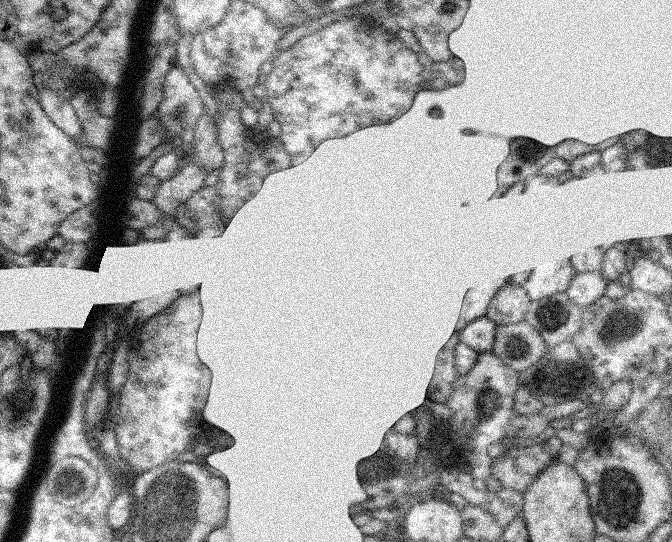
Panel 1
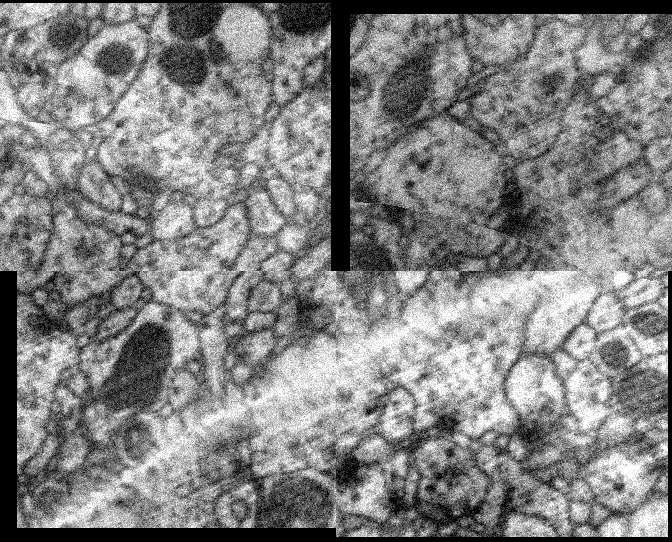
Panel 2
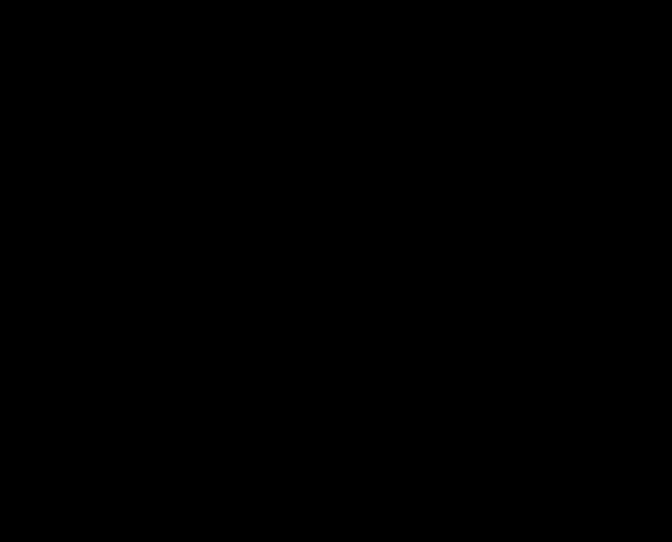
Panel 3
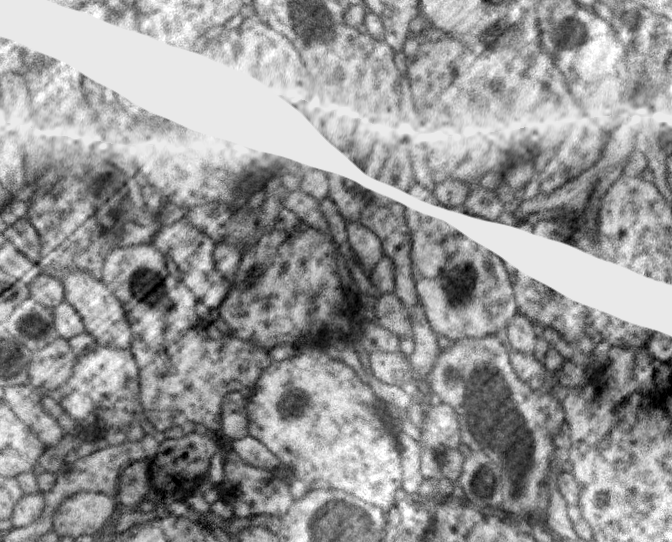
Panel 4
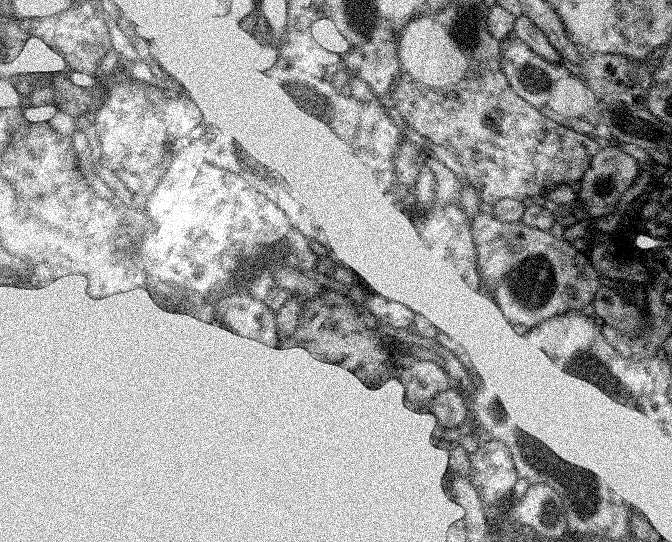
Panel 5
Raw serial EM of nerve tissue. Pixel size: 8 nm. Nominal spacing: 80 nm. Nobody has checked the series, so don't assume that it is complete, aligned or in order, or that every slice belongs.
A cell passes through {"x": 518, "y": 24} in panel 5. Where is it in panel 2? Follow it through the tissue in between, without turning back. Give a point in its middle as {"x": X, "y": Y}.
{"x": 120, "y": 8}

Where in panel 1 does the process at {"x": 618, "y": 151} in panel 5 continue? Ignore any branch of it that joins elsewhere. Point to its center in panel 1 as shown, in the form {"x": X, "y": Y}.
{"x": 62, "y": 113}

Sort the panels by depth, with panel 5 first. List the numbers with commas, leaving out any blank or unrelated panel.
5, 4, 2, 1

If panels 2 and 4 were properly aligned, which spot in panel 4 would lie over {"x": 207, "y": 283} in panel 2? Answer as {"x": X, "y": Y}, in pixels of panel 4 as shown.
{"x": 445, "y": 306}

